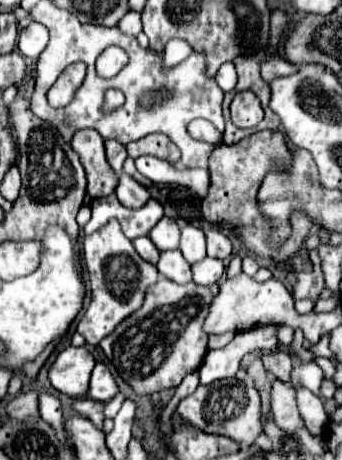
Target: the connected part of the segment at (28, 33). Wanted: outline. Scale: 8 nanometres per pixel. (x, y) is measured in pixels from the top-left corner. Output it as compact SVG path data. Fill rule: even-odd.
M32 22L18 34L18 50L28 60L38 60L46 44L48 44L48 30L44 30L44 26L38 22Z

